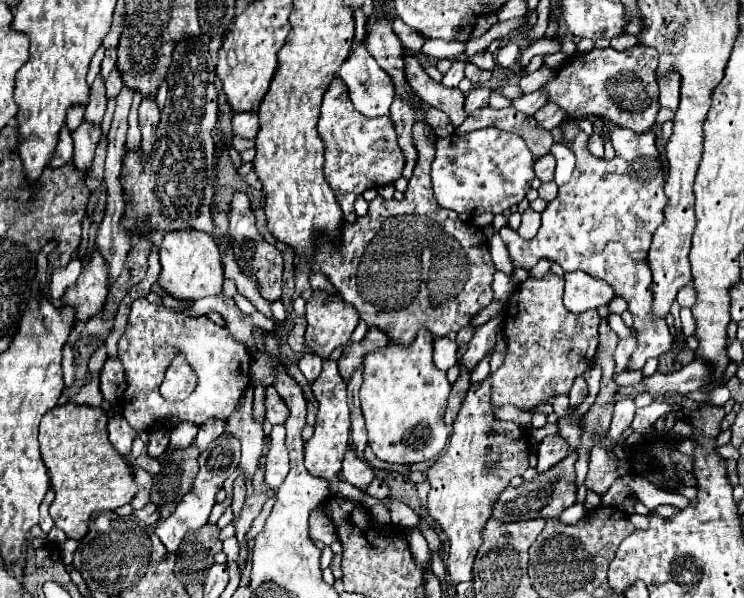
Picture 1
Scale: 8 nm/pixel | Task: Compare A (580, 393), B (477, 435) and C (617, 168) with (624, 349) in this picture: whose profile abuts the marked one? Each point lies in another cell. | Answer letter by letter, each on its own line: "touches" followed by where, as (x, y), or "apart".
A: apart
B: apart
C: touches (635, 348)

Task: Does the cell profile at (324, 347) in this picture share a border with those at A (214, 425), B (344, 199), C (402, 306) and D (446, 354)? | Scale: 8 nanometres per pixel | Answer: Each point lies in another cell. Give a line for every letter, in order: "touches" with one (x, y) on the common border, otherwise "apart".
A: apart
B: apart
C: touches (351, 305)
D: apart

